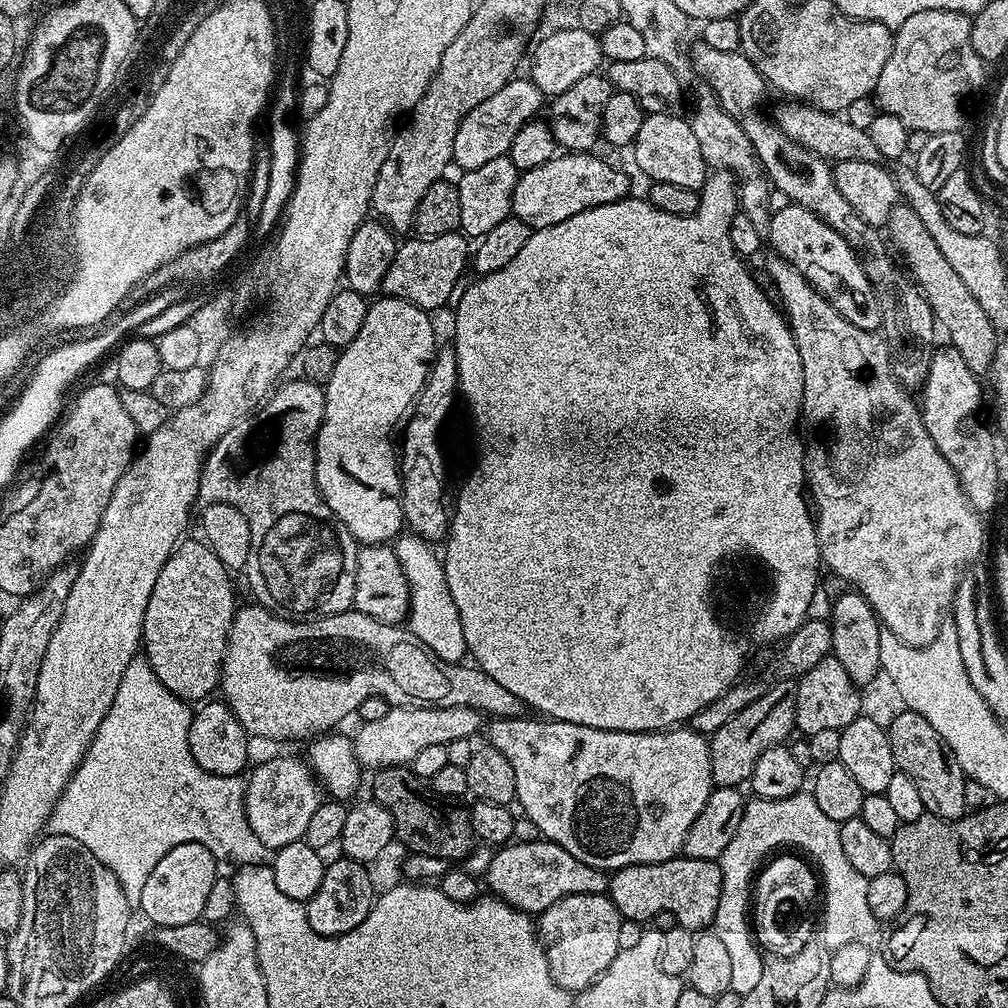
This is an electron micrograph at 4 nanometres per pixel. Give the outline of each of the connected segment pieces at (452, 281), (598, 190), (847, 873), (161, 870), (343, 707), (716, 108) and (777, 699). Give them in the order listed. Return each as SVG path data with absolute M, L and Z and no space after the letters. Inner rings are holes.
M459 231L441 236L408 239L412 240L406 241L405 244L403 241L397 247L390 262L390 270L386 270L382 285L383 295L409 300L414 306L425 310L439 310L457 295L461 287L460 275L463 274L464 268L466 272L470 264L469 241Z
M565 151L542 166L534 166L534 170L521 172L514 186L512 215L535 230L566 222L566 218L574 218L574 214L582 214L582 210L625 199L629 195L627 174L596 155L592 152Z
M801 790L790 798L777 800L749 799L744 805L738 830L734 838L730 838L730 846L726 846L718 861L722 870L722 894L714 921L714 930L718 938L722 938L726 951L730 954L730 989L740 996L746 996L757 985L764 962L764 956L750 927L750 893L758 872L756 860L762 859L767 852L775 853L780 850L775 848L780 848L783 844L797 844L798 847L805 848L822 877L822 941L825 947L835 950L846 943L867 941L868 936L874 935L878 927L870 902L864 899L869 879L858 874L854 866L850 866L850 861L842 850L840 825L834 822L834 818L826 818L826 814L822 814L811 791Z
M186 842L182 846L174 846L154 871L146 878L146 886L142 886L142 898L138 905L144 911L146 919L156 928L166 926L186 926L190 922L201 919L206 906L206 898L210 895L210 886L214 886L218 875L218 862L206 846L198 842Z
M255 602L248 605L237 607L233 624L230 626L228 645L225 648L224 660L221 662L219 691L222 699L227 704L228 709L238 718L238 722L243 726L244 731L249 737L256 738L261 736L264 740L304 740L315 738L321 734L328 734L333 731L335 724L340 724L348 715L355 713L366 702L366 698L381 696L393 708L449 708L450 706L462 706L463 708L473 708L475 712L485 714L490 718L518 718L525 715L526 706L522 698L514 698L506 686L501 686L499 682L494 682L490 674L486 674L481 668L469 666L467 663L451 664L445 660L439 660L434 653L418 638L413 632L408 631L407 627L398 624L387 624L378 622L378 618L370 618L370 614L362 614L355 610L349 610L342 614L333 616L322 616L319 618L294 620L287 616L281 616L274 612L269 612L267 608L260 607Z
M697 83L692 96L696 99L696 109L690 115L690 123L694 135L698 138L698 146L702 146L702 158L708 163L709 169L731 172L738 181L738 208L754 222L761 230L767 229L770 207L768 208L768 192L770 185L760 159L756 157L754 146L750 138L746 138L746 130L742 130L740 123L721 104L716 103L716 93L709 84Z
M780 678L775 681L746 710L734 714L722 730L709 739L710 770L712 782L717 788L740 788L752 779L754 762L774 746L784 744L788 735L793 735L796 726L796 684L791 679Z

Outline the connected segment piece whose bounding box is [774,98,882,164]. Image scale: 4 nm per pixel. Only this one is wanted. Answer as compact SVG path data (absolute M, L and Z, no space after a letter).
M785 99L784 104L776 108L774 123L794 142L798 142L806 150L810 150L815 156L829 162L841 160L861 160L862 162L881 163L882 158L878 149L874 147L874 141L866 129L852 126L843 115L834 112L824 112L821 108L815 108L812 104L802 104L798 100Z

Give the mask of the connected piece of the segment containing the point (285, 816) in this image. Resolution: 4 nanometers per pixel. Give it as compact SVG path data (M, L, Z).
M276 756L273 760L264 760L256 769L252 772L252 777L247 777L246 787L244 789L244 813L246 818L250 822L250 830L254 830L254 834L259 838L260 841L264 843L267 848L278 849L282 846L286 846L290 842L295 840L304 839L306 834L306 828L309 825L310 818L314 815L314 810L317 810L322 801L322 785L319 780L316 779L311 768L308 767L307 763L303 759L295 760L292 756Z

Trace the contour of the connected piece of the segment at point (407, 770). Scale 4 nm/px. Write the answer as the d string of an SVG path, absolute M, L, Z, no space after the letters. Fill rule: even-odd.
M411 767L381 768L373 776L376 777L372 780L371 799L383 806L390 814L395 839L401 840L408 847L409 853L426 854L449 862L464 862L464 859L471 854L472 847L477 847L478 841L468 817L469 809L460 805L463 803L453 802L446 796L439 796L431 786L413 774Z

